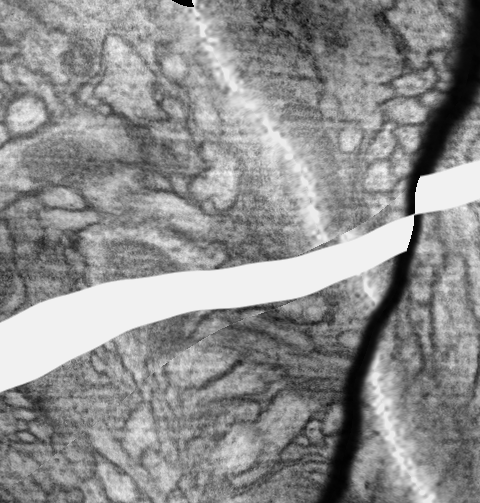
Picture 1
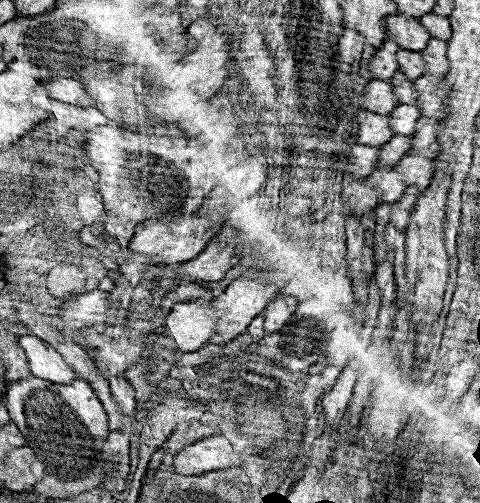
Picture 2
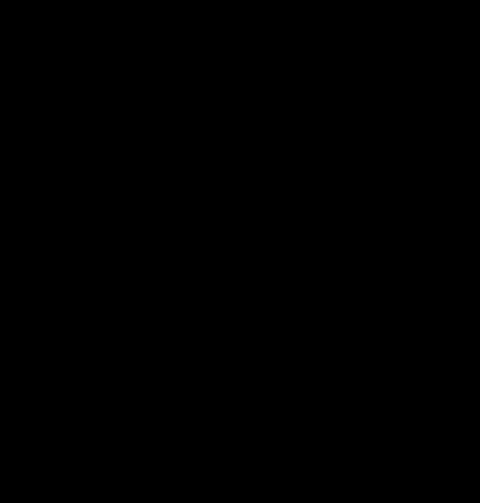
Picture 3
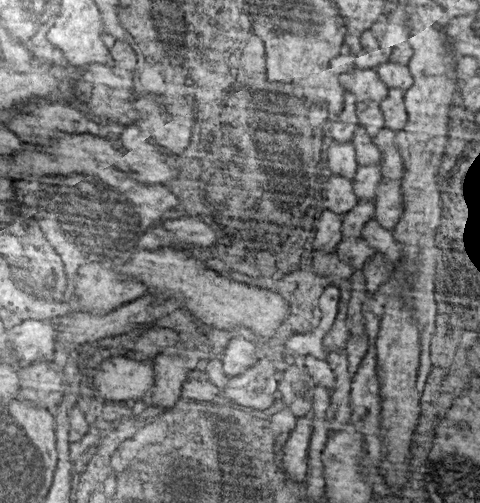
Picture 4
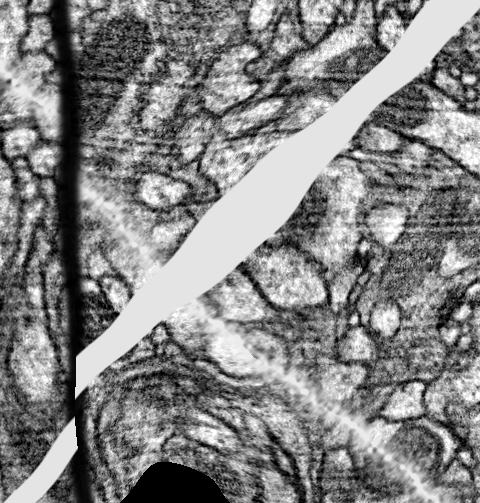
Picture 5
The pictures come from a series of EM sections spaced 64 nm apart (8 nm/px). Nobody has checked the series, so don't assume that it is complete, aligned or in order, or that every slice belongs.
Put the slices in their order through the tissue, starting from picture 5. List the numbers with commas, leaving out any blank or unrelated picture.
5, 2, 1, 4

